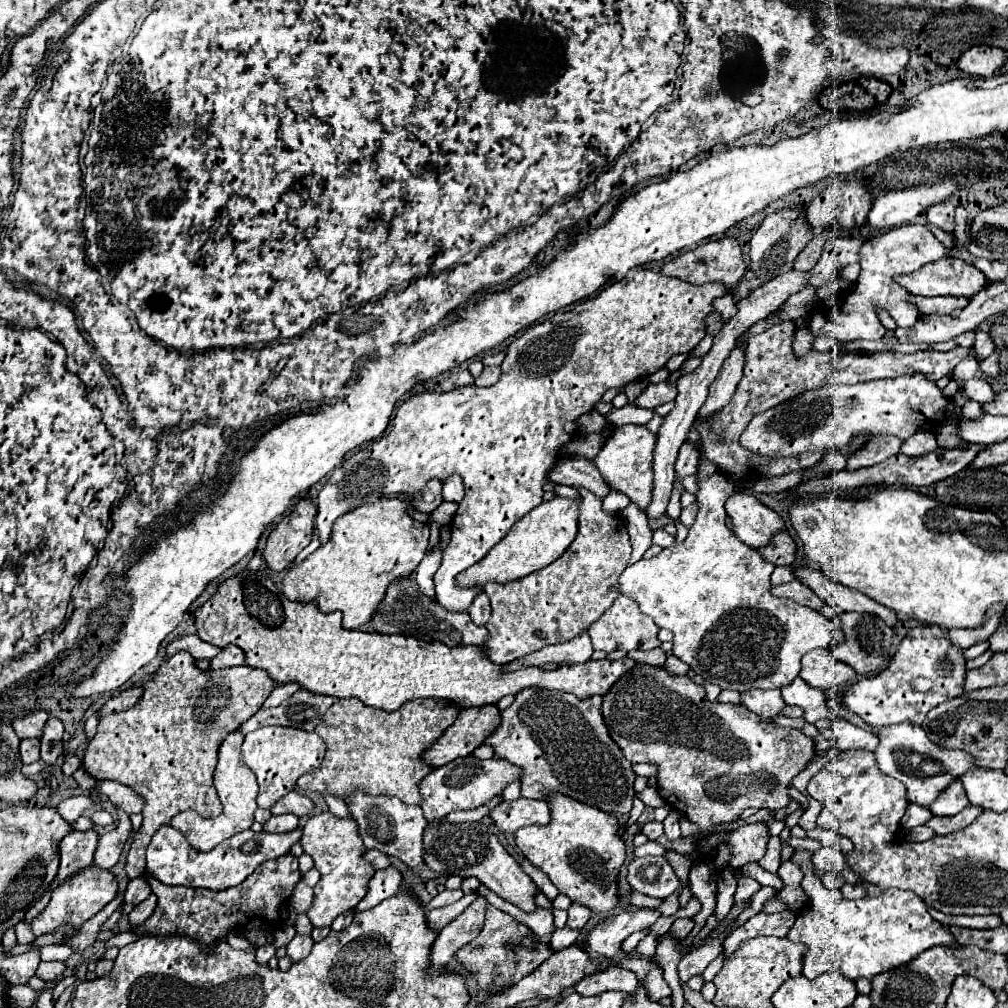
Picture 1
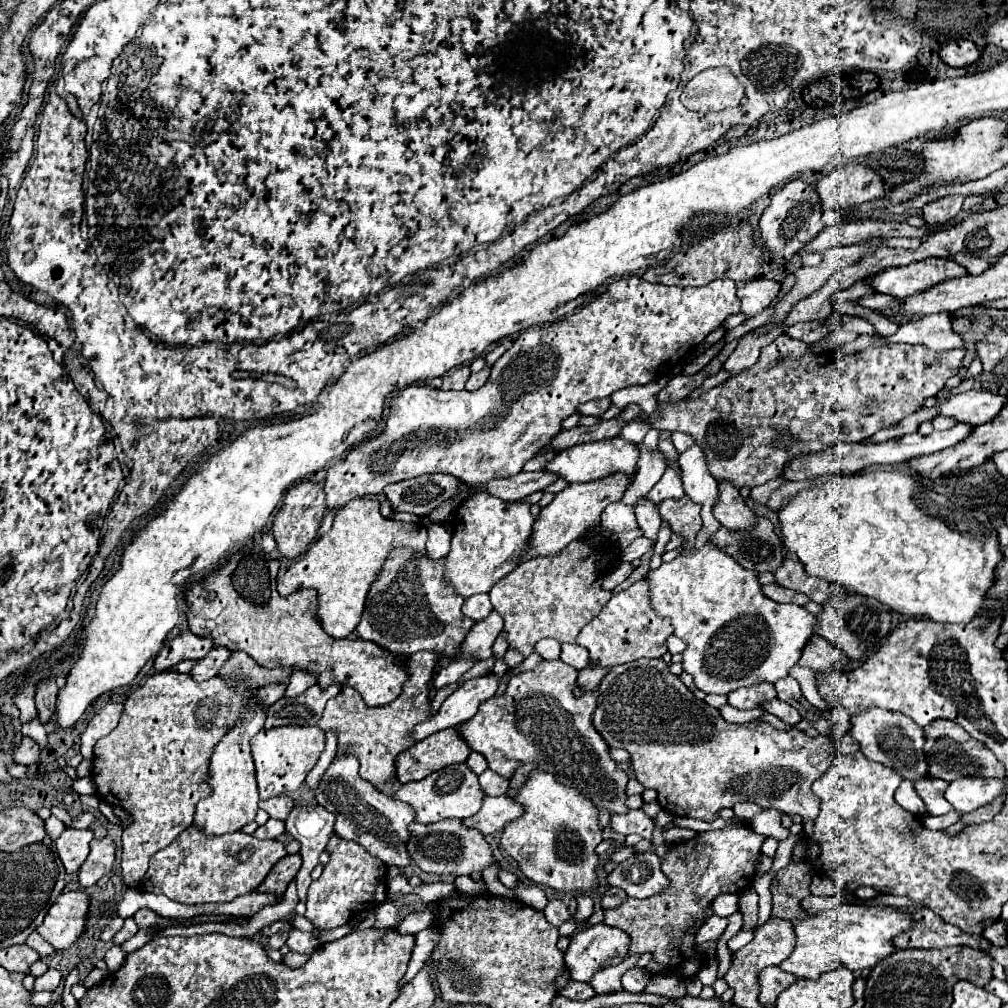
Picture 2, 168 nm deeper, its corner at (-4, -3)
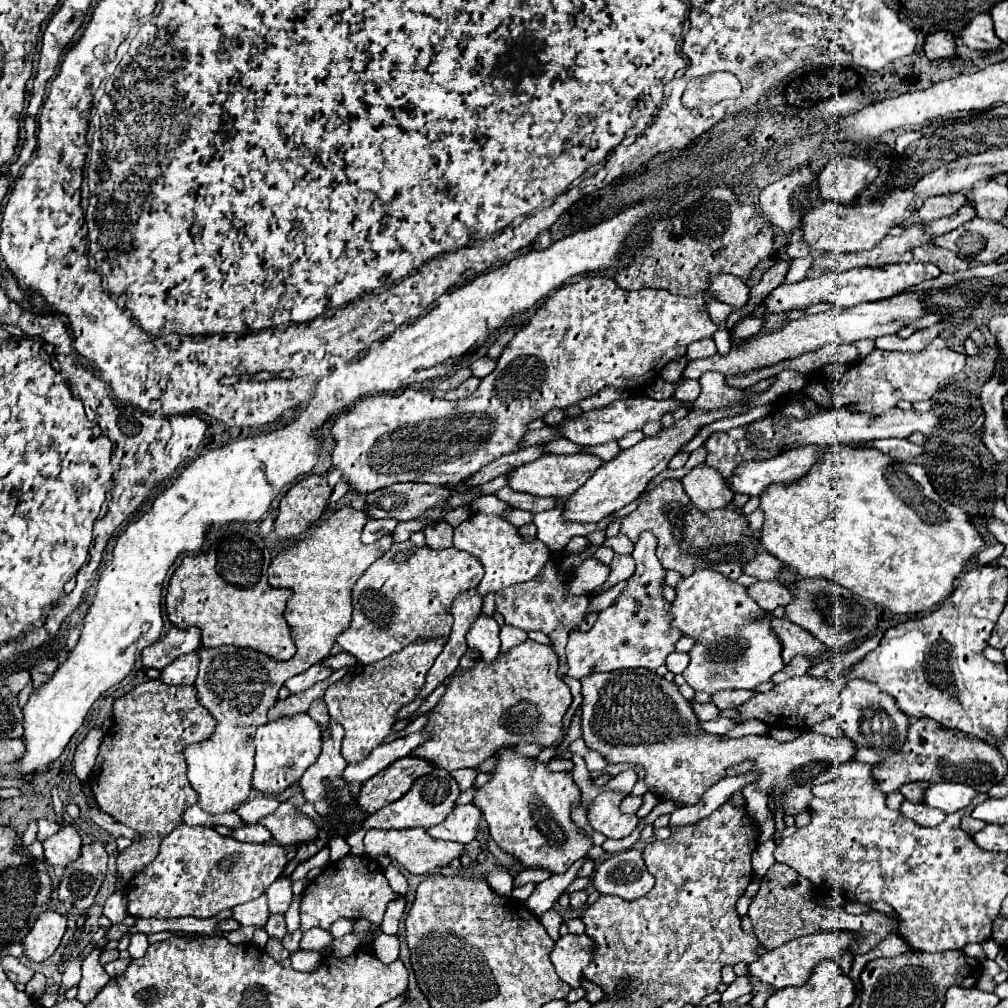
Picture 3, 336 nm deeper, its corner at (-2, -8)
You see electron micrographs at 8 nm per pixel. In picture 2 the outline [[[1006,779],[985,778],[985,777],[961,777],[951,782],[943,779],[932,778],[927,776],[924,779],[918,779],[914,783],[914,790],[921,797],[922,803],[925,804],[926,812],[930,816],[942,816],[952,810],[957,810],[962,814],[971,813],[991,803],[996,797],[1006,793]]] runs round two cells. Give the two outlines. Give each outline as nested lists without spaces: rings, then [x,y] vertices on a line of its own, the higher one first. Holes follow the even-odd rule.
[[[932,776],[918,779],[914,783],[914,790],[921,797],[926,812],[930,816],[942,816],[953,810],[949,801],[945,800],[944,791],[947,786],[949,786],[949,782],[939,778],[932,778]]]
[[[961,777],[949,782],[944,791],[945,800],[949,801],[953,810],[971,813],[1004,795],[1006,782],[1006,779]]]

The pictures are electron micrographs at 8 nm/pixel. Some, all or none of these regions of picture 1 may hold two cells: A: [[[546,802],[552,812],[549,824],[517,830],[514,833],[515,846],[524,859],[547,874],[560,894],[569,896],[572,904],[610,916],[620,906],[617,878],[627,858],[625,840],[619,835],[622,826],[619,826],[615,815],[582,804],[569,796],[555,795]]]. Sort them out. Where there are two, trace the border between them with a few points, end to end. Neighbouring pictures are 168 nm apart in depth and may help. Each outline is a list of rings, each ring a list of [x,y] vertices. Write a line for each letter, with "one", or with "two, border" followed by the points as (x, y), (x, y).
A: one

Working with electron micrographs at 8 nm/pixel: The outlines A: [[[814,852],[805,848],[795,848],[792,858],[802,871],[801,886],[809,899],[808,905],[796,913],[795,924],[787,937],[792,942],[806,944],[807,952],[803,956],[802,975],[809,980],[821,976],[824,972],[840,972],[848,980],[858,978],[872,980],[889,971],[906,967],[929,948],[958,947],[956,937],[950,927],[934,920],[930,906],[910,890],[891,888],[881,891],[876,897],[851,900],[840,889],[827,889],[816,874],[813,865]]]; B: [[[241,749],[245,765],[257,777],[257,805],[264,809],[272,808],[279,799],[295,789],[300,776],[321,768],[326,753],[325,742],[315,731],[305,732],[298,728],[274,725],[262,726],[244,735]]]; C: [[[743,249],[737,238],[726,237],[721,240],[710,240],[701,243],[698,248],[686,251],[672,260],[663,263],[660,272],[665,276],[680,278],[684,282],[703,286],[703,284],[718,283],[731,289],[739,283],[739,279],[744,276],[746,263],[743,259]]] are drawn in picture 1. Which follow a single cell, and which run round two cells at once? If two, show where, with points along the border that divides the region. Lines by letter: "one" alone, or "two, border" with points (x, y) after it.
A: one
B: one
C: one

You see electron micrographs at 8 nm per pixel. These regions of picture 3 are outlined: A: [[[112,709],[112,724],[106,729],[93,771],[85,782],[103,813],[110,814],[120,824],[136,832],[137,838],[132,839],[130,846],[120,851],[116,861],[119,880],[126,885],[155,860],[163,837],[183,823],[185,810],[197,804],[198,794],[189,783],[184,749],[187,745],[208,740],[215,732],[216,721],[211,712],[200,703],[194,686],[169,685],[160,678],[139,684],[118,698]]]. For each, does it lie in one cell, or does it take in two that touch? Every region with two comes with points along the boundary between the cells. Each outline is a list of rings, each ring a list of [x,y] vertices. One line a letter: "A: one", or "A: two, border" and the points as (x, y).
A: one

